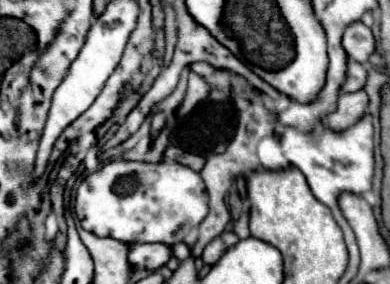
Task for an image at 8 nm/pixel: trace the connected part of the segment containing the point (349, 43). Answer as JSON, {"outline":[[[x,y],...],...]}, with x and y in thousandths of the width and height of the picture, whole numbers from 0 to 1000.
{"outline":[[[913,74],[903,88],[892,88],[892,102],[877,123],[877,173],[887,180],[887,194],[918,222],[944,222],[949,194],[959,187],[959,130],[954,109]]]}

